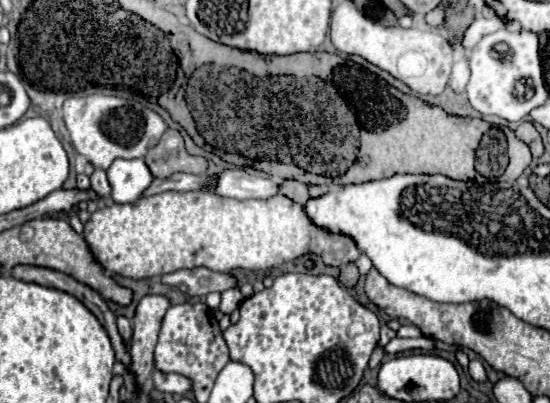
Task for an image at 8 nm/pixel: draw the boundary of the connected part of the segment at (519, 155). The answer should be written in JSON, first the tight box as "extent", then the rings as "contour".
{"extent":[504,129,532,181],"contour":[[[510,129],[506,133],[506,137],[508,137],[510,163],[508,163],[506,171],[504,171],[504,177],[506,177],[506,181],[516,181],[524,173],[524,169],[532,163],[532,155],[530,155],[528,145],[524,141],[520,141]]]}

